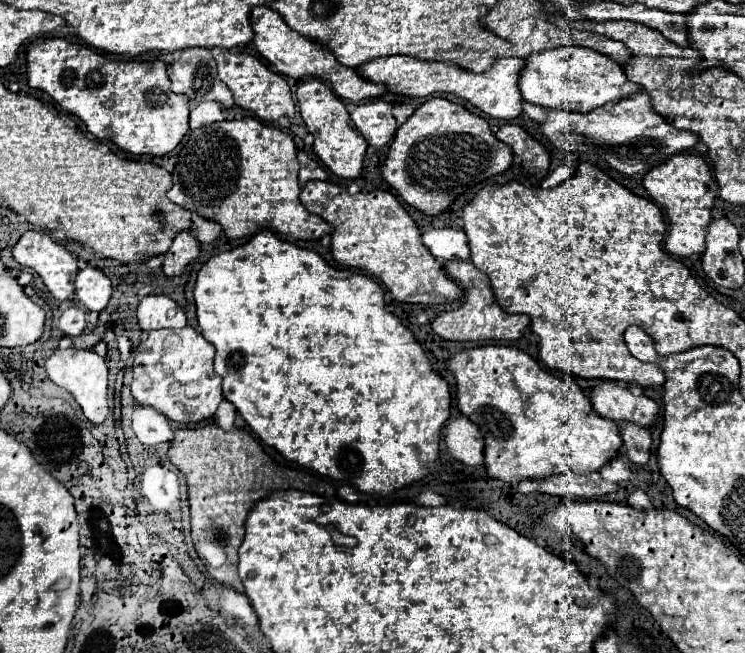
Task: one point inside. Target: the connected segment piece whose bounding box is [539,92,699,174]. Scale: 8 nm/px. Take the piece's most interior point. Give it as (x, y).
(628, 135)

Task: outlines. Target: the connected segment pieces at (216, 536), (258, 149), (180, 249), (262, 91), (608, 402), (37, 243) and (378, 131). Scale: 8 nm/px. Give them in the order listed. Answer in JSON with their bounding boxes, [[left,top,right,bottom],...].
[[169,424,337,594],[167,118,333,240],[163,230,199,276],[215,50,295,122],[591,380,659,428],[13,230,79,300],[351,100,397,150]]

